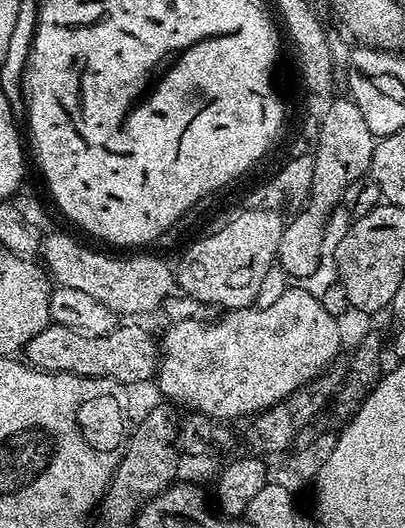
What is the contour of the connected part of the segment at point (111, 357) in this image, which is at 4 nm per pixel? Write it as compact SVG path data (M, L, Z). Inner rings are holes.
M50 324L34 340L24 345L22 354L29 366L48 370L52 374L77 374L87 378L112 378L115 382L131 384L144 382L157 373L161 347L148 330L140 326L120 324L108 335L93 335L70 327Z

